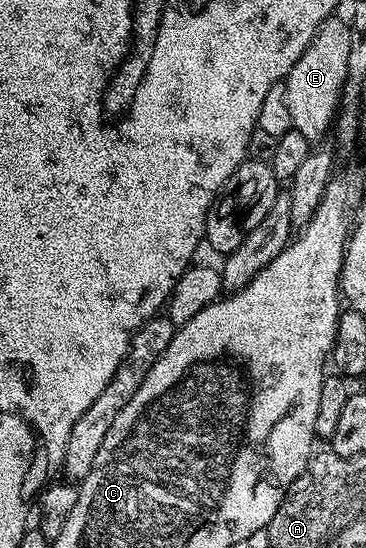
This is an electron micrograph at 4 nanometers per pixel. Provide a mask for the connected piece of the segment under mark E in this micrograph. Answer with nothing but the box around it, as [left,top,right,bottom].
[284,16,350,144]

